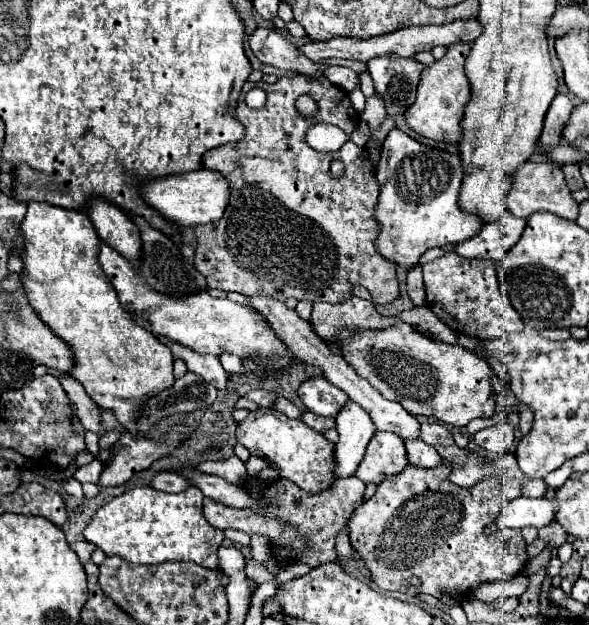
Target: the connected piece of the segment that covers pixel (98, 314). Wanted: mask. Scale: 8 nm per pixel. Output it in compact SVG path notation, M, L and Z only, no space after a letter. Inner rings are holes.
M30 201L30 203L28 203L28 213L26 213L26 217L22 219L22 223L20 223L20 233L22 233L22 237L24 237L24 251L22 251L24 269L22 269L22 273L20 273L20 281L22 281L24 293L26 293L28 301L30 301L30 305L34 307L34 311L40 315L40 319L42 319L56 335L60 335L60 337L72 347L72 351L76 351L76 367L72 367L70 375L72 375L74 379L78 379L78 381L84 385L86 393L94 399L94 403L96 403L100 409L110 409L110 411L114 411L116 419L118 419L132 435L136 435L136 431L132 431L132 419L136 417L136 403L140 403L140 399L144 399L144 395L156 395L158 389L170 387L170 385L174 383L174 375L172 375L172 353L170 353L170 349L168 349L166 345L162 345L150 331L146 331L146 329L142 329L140 325L136 325L134 319L130 317L130 313L128 313L128 311L122 307L122 303L118 301L118 295L116 295L112 283L108 281L108 277L104 275L104 271L102 271L100 265L98 265L98 245L100 245L100 237L96 235L96 231L94 231L94 227L92 227L92 221L90 221L88 213L84 213L82 209L54 207L54 205L46 203L46 201L42 201L42 203Z

